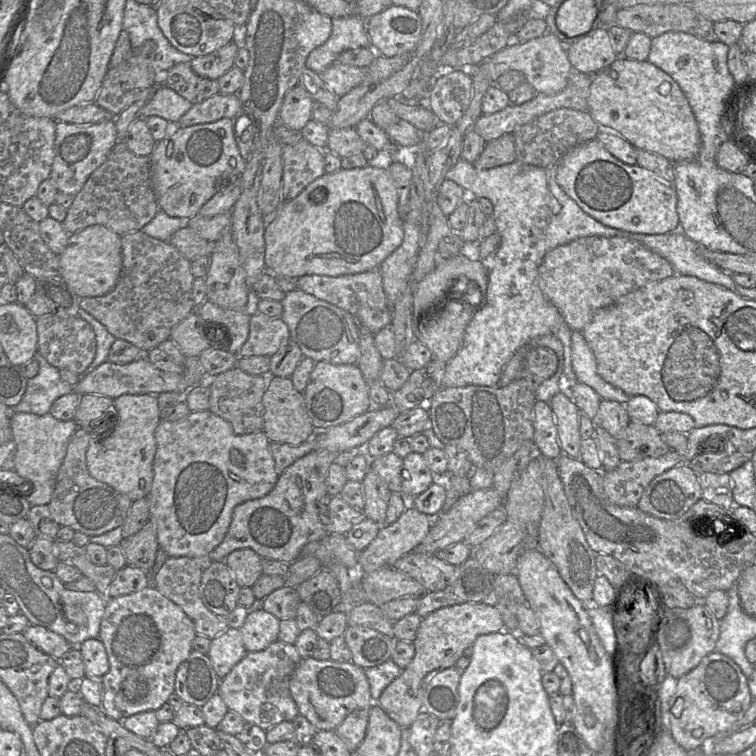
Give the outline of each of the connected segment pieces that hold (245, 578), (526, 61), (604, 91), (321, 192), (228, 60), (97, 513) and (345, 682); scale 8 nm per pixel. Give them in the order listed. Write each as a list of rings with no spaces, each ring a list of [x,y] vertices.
[[[249,548],[237,549],[225,558],[225,563],[240,587],[252,587],[263,574],[262,557]]]
[[[546,33],[541,37],[518,43],[514,40],[504,49],[498,51],[477,65],[477,71],[485,69],[487,78],[496,83],[497,79],[509,71],[520,71],[536,91],[547,95],[553,95],[562,91],[568,82],[573,67],[568,59],[566,47],[553,34]]]
[[[619,55],[616,60],[595,74],[590,86],[588,112],[600,128],[610,128],[636,149],[659,154],[672,163],[696,157],[700,148],[700,133],[691,107],[675,80],[649,61],[637,61]]]
[[[366,166],[325,173],[309,184],[297,197],[282,202],[267,220],[264,230],[266,268],[275,276],[296,280],[304,275],[337,277],[359,274],[379,268],[404,238],[398,212],[398,193],[388,169]]]
[[[240,35],[237,40],[208,55],[193,57],[190,62],[191,69],[202,78],[217,80],[235,66],[234,62],[241,45]]]
[[[78,427],[77,431],[72,436],[68,444],[66,456],[58,471],[52,500],[48,504],[54,520],[60,526],[70,527],[72,530],[81,532],[89,537],[99,536],[117,527],[122,527],[133,502],[124,494],[107,484],[94,479],[90,475],[86,465],[86,452],[93,439],[93,435],[96,436],[98,434],[98,432],[93,433],[94,434],[90,434],[86,430]]]
[[[305,658],[295,669],[289,688],[299,715],[305,717],[318,731],[335,731],[351,712],[370,708],[374,704],[364,669],[352,662]]]

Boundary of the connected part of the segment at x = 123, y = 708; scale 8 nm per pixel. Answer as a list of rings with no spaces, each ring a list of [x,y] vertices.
[[[153,585],[124,596],[106,599],[99,639],[104,644],[109,670],[101,679],[101,708],[110,718],[122,721],[144,711],[156,711],[174,691],[179,665],[190,655],[196,632],[182,609]]]

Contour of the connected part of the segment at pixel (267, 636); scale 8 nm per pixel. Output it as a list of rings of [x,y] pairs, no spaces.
[[[260,609],[248,613],[239,630],[246,651],[260,651],[279,640],[280,620]]]

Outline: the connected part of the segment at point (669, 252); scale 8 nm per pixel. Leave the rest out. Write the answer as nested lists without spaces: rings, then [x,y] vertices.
[[[674,232],[661,235],[640,234],[640,238],[645,241],[638,242],[668,261],[675,274],[696,277],[736,293],[737,285],[732,279],[733,274],[706,261],[701,256],[701,247],[685,235]]]

